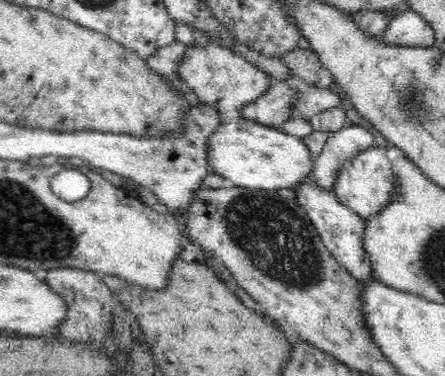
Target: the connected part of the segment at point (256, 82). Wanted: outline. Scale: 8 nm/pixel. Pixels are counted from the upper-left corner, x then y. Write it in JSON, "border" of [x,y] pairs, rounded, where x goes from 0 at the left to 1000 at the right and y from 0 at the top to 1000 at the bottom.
{"border":[[[474,109],[461,125],[425,120],[400,168],[398,189],[409,242],[434,242],[449,269],[481,285],[501,311],[535,303],[611,226],[604,199],[575,173],[506,120],[474,117]]]}

